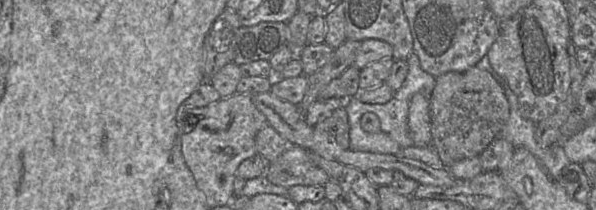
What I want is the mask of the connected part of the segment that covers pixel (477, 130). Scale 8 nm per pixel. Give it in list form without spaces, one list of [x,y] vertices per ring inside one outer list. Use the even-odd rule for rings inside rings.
[[[473,66],[463,72],[444,73],[436,77],[435,87],[430,95],[431,145],[446,167],[457,161],[479,156],[497,137],[509,115],[510,106],[504,90],[488,71]]]

